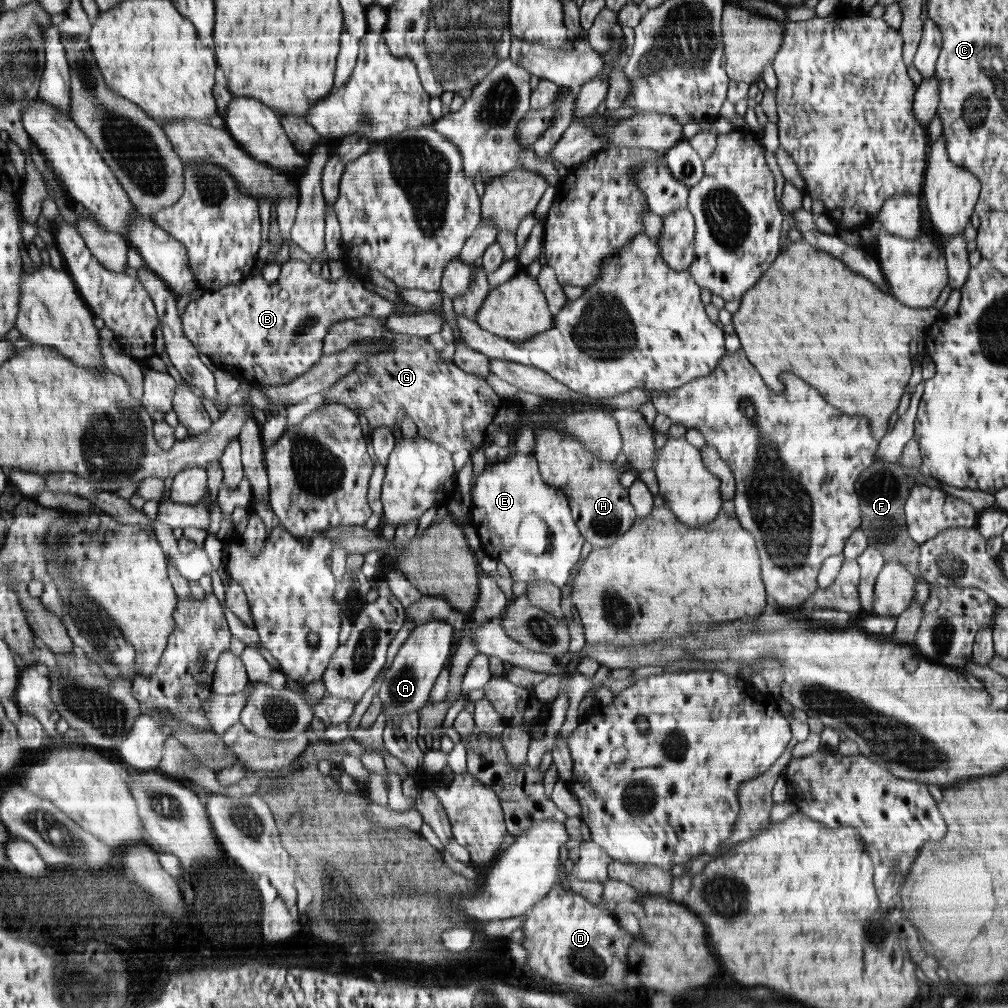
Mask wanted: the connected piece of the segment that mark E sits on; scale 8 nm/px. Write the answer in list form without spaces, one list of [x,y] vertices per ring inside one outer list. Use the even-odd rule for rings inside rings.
[[[514,452],[508,460],[503,460],[498,465],[486,465],[485,470],[475,480],[470,481],[470,486],[471,526],[478,533],[481,542],[480,549],[498,562],[504,562],[510,570],[510,579],[513,582],[546,581],[555,584],[558,588],[563,588],[570,576],[570,568],[574,566],[576,560],[580,560],[580,548],[584,544],[584,538],[580,536],[576,528],[577,521],[572,518],[573,513],[570,510],[569,500],[564,498],[564,491],[552,485],[548,486],[542,478],[536,455],[532,452],[528,454]],[[526,520],[528,524],[534,524],[536,528],[540,522],[540,530],[542,530],[542,534],[532,536],[534,540],[532,540],[532,546],[528,546],[528,554],[526,554],[526,548],[520,544],[520,532],[518,532],[520,522],[524,524]]]

